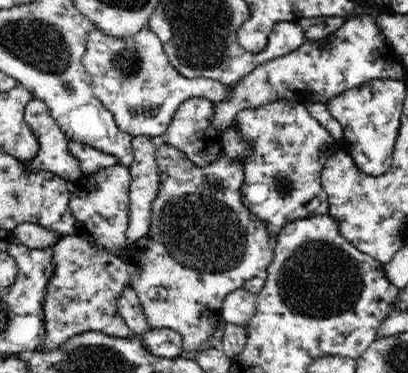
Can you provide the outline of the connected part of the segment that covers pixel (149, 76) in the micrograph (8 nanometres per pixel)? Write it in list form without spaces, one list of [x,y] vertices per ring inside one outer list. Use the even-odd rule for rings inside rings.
[[[148,25],[130,36],[108,36],[95,27],[90,30],[82,58],[91,78],[94,95],[118,122],[118,129],[134,136],[158,137],[166,133],[182,101],[205,97],[215,102],[234,96],[230,86],[206,77],[186,77],[178,72],[163,49],[162,41]]]

